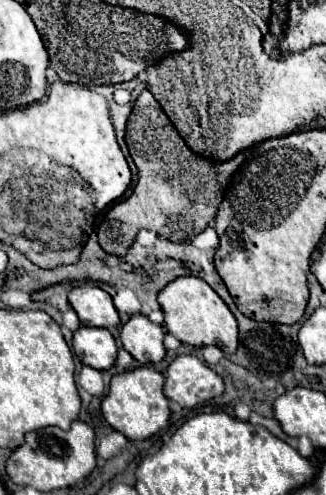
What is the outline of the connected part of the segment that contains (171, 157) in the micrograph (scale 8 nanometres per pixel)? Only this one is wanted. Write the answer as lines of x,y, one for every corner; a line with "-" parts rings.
143,90
133,106
127,122
125,142
137,166
139,180
133,194
105,214
107,228
99,230
101,248
115,256
125,256
135,236
143,228
153,230
171,242
191,240
203,232
217,216
217,208
223,200
225,180
229,180
231,172
235,172
253,150
243,150
227,162
211,162
191,152
149,90

